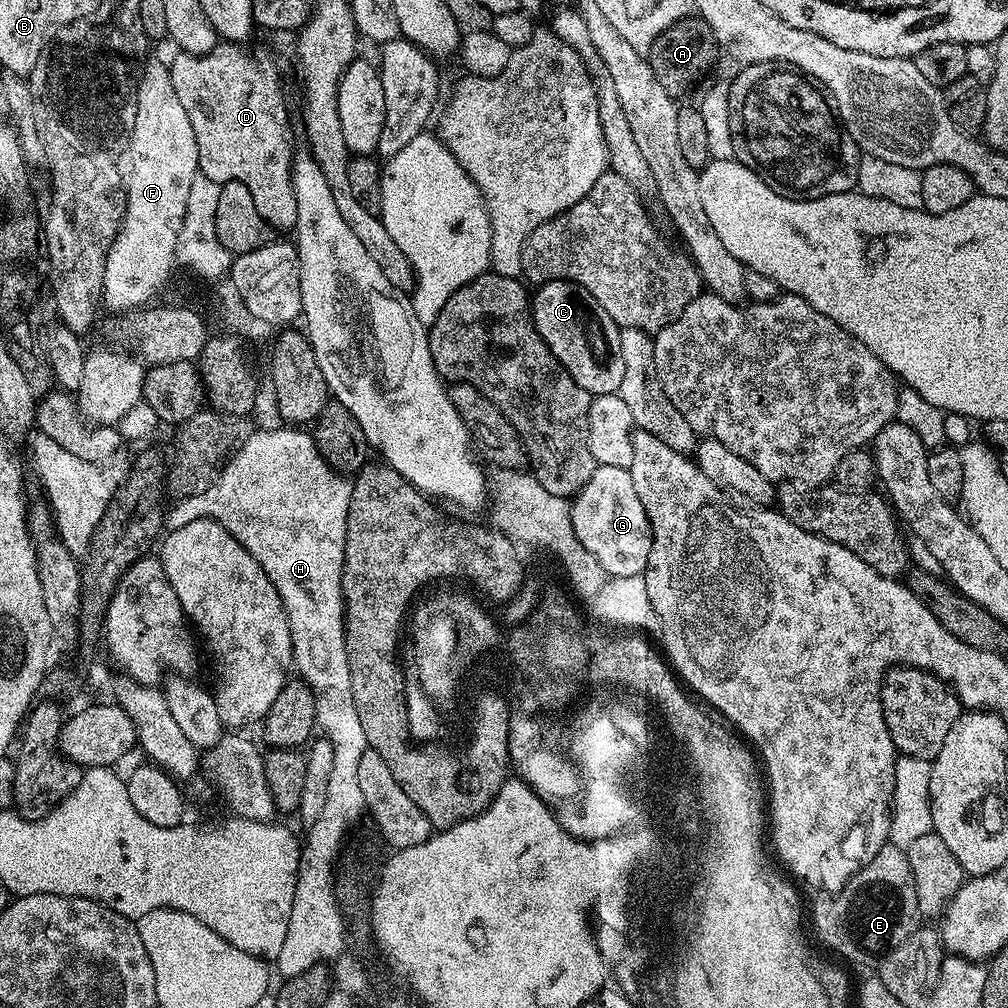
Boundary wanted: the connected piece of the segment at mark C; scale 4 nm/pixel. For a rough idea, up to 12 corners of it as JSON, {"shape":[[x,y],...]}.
{"shape":[[569,280],[530,300],[550,354],[593,398],[625,373],[621,327]]}

